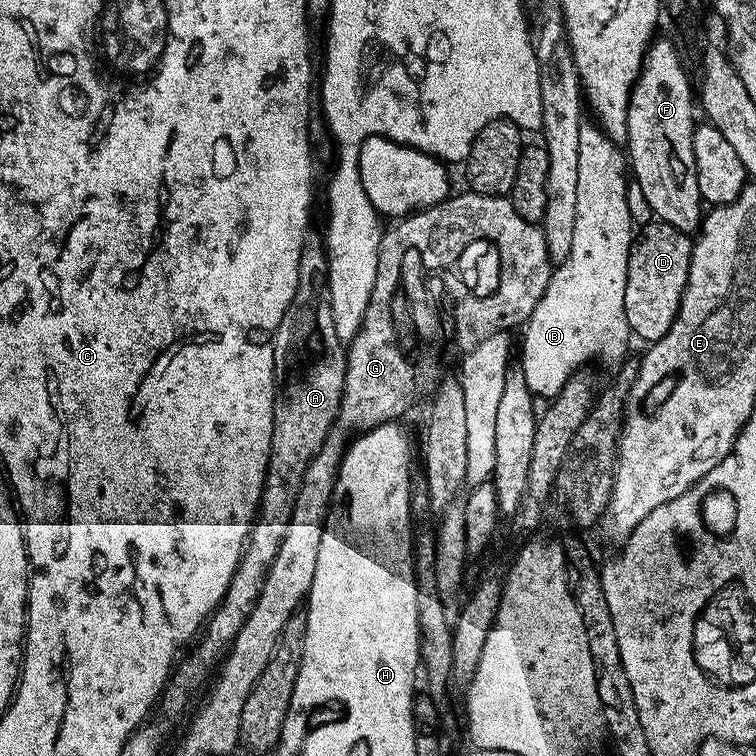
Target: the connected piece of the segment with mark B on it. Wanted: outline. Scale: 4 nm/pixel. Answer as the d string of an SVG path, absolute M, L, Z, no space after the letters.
M584 120L579 133L576 215L572 248L568 258L555 267L537 308L533 310L532 316L522 328L524 353L521 354L518 364L524 369L526 386L530 386L533 397L557 396L562 386L566 386L568 379L575 376L587 360L598 358L616 364L624 360L629 351L628 340L631 340L632 333L624 311L624 290L626 290L629 256L636 238L636 228L634 232L628 200L628 184L624 178L627 172L627 157L623 149L611 137L605 135L599 125Z

